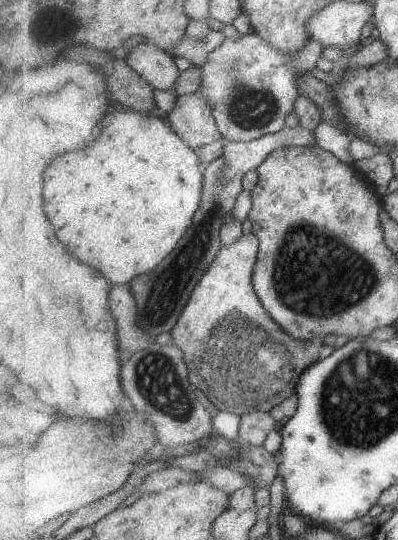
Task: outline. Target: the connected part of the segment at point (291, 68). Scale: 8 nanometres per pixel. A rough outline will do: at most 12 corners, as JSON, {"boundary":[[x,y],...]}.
{"boundary":[[257,32],[228,38],[200,67],[200,92],[228,141],[278,133],[299,76],[299,55]]}

